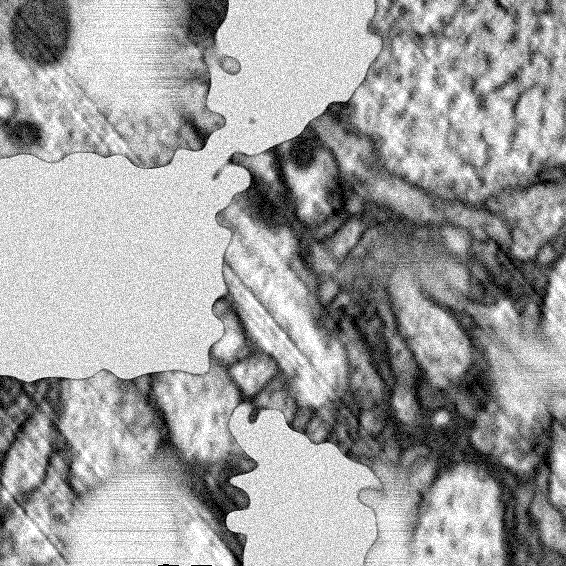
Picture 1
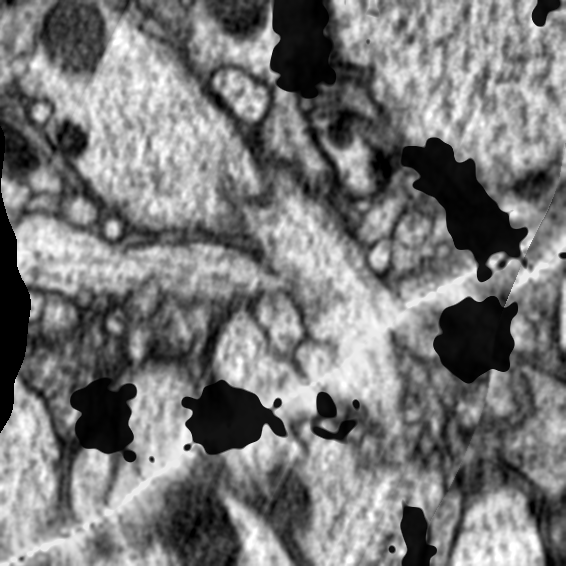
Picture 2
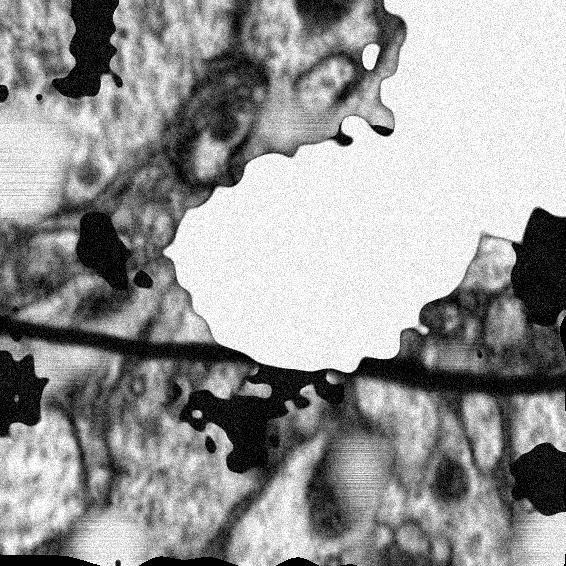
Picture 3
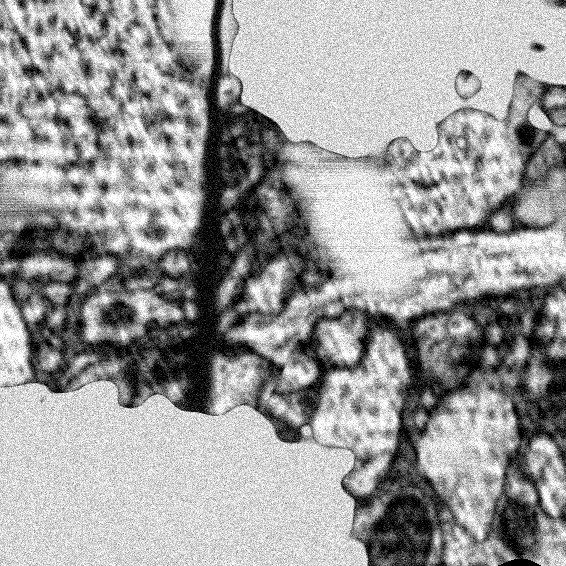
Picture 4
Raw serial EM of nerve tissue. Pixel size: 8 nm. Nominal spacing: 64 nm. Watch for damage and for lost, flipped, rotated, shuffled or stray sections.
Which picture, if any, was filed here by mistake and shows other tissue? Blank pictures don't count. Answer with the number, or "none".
none

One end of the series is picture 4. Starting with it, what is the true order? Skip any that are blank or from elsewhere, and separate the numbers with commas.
4, 3, 2, 1

